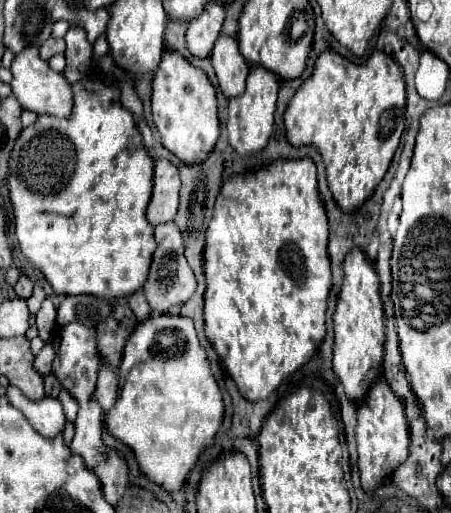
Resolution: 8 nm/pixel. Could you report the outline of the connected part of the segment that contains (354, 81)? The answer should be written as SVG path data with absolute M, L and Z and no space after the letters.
M332 50L320 54L312 76L298 88L298 92L290 100L284 112L286 138L292 146L314 146L320 150L330 192L342 212L360 208L384 178L404 132L404 106L406 84L402 70L394 62L394 58L384 52L374 52L366 60L366 64L352 64Z

